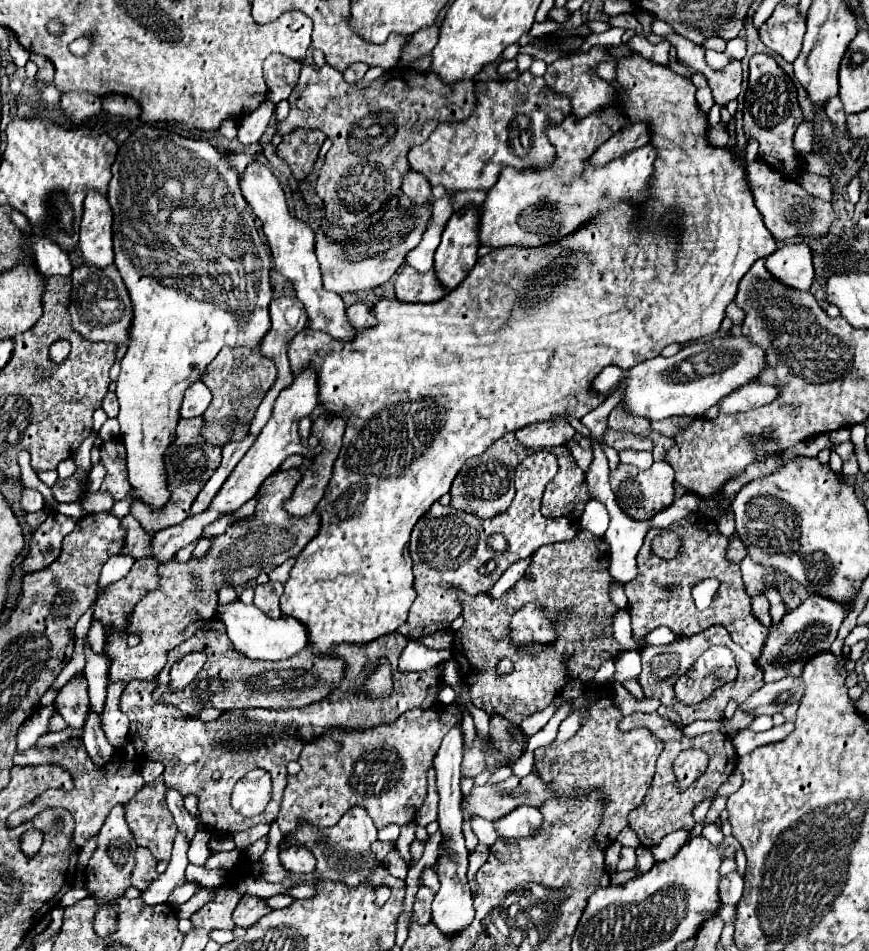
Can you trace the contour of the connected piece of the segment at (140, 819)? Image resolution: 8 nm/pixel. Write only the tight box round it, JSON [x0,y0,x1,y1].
[125,778,173,862]

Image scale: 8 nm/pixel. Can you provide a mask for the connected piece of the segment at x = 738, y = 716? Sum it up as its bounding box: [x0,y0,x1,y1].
[721,710,751,732]

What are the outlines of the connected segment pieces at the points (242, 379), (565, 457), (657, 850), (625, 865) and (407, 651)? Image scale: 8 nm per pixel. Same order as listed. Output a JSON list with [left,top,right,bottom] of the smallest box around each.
[[203,348,277,444],[541,446,589,520],[653,832,689,862],[617,848,637,872],[399,640,449,672]]

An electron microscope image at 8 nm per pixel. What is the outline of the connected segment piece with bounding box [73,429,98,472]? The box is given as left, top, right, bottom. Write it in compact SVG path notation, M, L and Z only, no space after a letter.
M93 429L90 436L85 440L85 442L83 442L83 444L81 444L81 446L79 446L79 450L77 450L75 456L73 456L73 462L75 462L79 468L83 468L85 472L91 468L91 450L97 433L98 432Z

